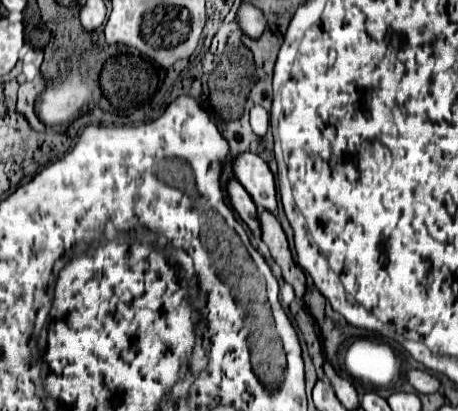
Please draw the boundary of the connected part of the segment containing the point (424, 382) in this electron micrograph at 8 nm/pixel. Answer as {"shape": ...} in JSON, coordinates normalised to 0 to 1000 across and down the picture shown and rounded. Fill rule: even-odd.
{"shape":[[[889,898],[884,903],[884,922],[915,951],[915,956],[950,956],[959,946],[959,927],[937,912],[932,903],[915,903],[915,898]]]}

